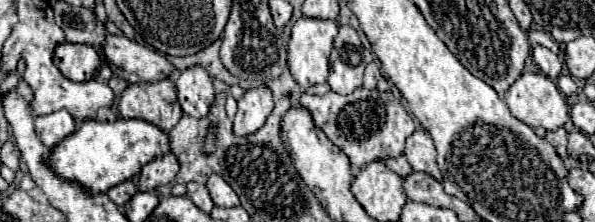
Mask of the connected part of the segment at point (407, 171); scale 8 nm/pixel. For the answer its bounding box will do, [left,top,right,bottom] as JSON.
[385,155,413,179]

